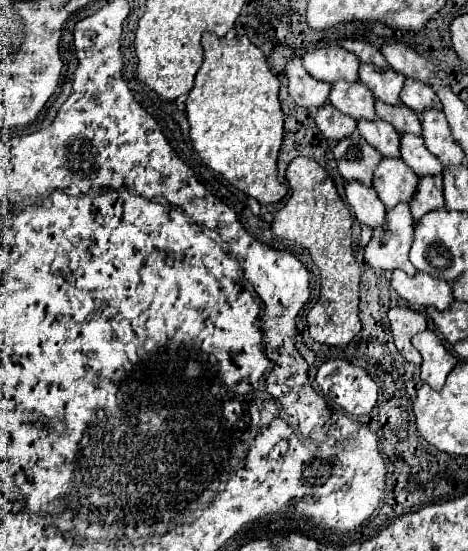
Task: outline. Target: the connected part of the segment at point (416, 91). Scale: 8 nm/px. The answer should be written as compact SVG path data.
M404 82L404 90L400 92L400 100L412 108L414 112L422 112L426 108L438 108L440 100L436 98L432 86L424 86L424 82Z

